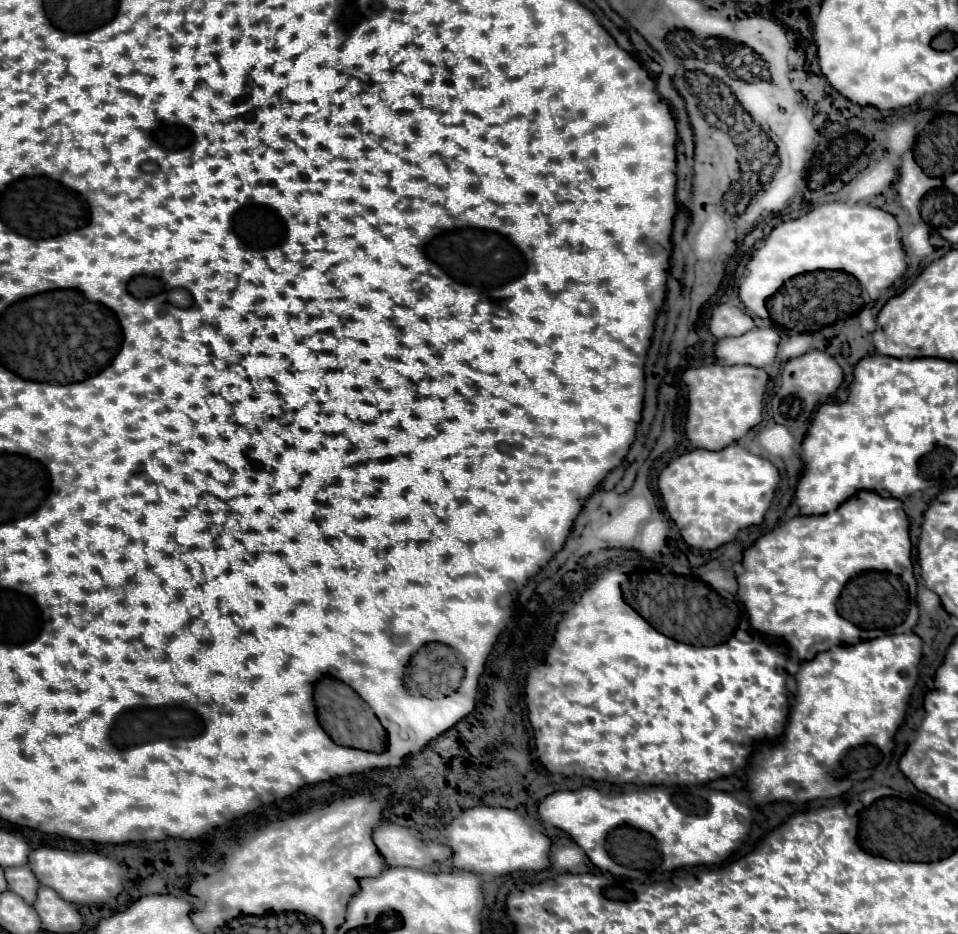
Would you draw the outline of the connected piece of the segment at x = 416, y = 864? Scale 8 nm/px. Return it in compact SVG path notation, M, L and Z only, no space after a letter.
M384 821L372 831L372 841L388 867L428 869L436 861L446 861L452 855L446 845L424 843L406 827L390 821Z

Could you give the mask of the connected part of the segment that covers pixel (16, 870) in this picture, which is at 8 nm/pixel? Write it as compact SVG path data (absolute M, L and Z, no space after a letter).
M28 865L12 867L12 869L6 869L4 873L6 873L8 889L14 891L16 895L20 895L24 901L28 901L28 905L32 905L36 901L38 881L36 881L34 873L30 871L30 867Z

